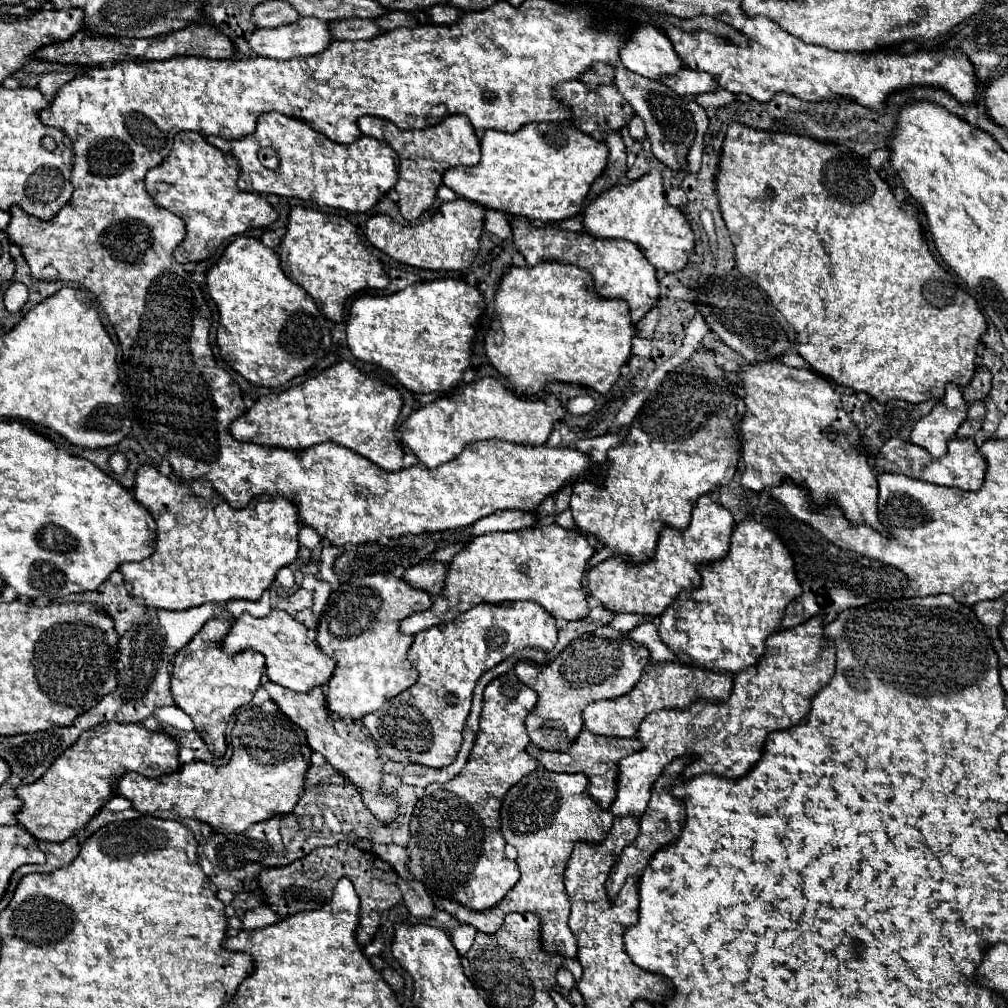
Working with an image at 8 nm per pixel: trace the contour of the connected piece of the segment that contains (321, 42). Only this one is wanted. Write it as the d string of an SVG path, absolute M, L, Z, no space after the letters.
M300 18L290 26L254 30L248 46L256 56L290 60L322 52L332 42L328 24L318 18Z

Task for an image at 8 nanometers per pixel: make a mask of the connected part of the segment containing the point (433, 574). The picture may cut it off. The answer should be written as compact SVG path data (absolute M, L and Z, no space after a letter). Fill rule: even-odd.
M426 560L426 562L420 562L418 566L412 566L410 570L406 570L402 580L408 586L412 586L416 590L424 590L430 596L434 596L440 592L444 576L446 576L446 564Z

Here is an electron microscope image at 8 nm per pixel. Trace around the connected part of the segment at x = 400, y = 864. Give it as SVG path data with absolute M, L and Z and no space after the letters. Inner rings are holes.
M396 844L372 846L372 852L378 854L382 860L386 860L386 862L398 872L398 876L412 880L412 876L410 876L408 870L406 870L406 862L408 862L406 858L408 858L408 854L406 854L406 848L404 848L404 846L396 846Z

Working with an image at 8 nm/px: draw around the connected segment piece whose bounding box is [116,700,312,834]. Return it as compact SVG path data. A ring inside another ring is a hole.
M266 700L262 706L252 706L238 714L234 738L238 738L238 746L224 766L194 760L180 766L176 774L160 776L158 780L128 772L118 780L116 794L130 800L138 812L166 810L180 818L196 818L220 834L244 832L254 822L292 812L302 796L304 774L310 766L312 750L304 732L274 702Z

